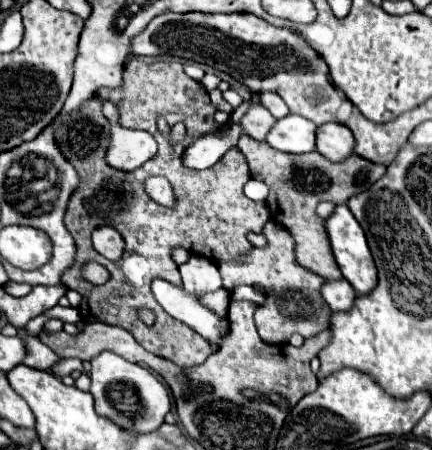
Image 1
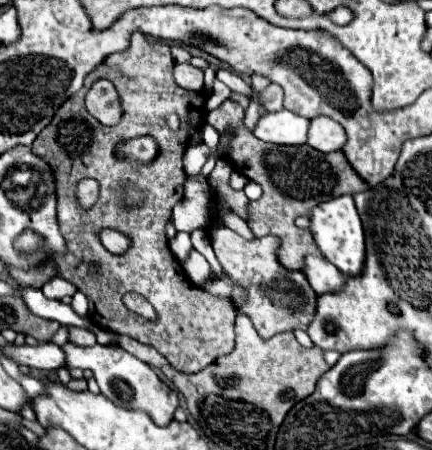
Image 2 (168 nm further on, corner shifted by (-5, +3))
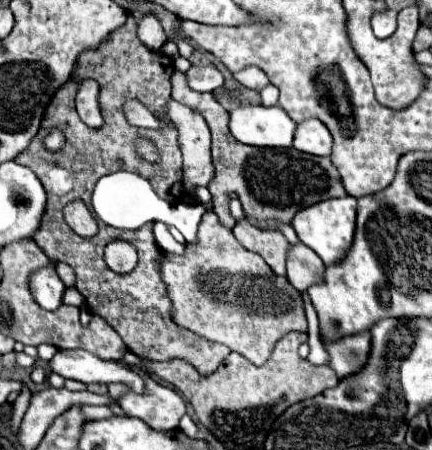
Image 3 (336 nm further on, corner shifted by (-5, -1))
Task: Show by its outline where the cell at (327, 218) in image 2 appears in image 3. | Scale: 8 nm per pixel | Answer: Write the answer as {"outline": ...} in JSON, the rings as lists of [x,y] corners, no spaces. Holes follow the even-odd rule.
{"outline":[[[345,196],[337,200],[323,200],[313,206],[307,206],[305,210],[297,212],[293,218],[293,228],[299,236],[299,240],[309,246],[327,266],[335,266],[341,262],[341,258],[347,256],[353,236],[355,236],[355,210],[357,210],[357,198]]]}

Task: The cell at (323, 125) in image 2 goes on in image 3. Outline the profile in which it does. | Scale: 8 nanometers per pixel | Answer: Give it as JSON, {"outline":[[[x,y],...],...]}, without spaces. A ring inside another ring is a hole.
{"outline":[[[311,118],[297,126],[293,146],[297,150],[313,154],[313,156],[329,156],[333,150],[333,136],[321,120]]]}

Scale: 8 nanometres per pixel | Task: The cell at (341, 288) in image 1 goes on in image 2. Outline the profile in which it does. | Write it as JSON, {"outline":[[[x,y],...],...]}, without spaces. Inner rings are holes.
{"outline":[[[305,256],[305,264],[303,264],[303,274],[307,276],[311,288],[317,294],[325,294],[325,292],[335,292],[343,286],[345,276],[325,258],[321,256]]]}

